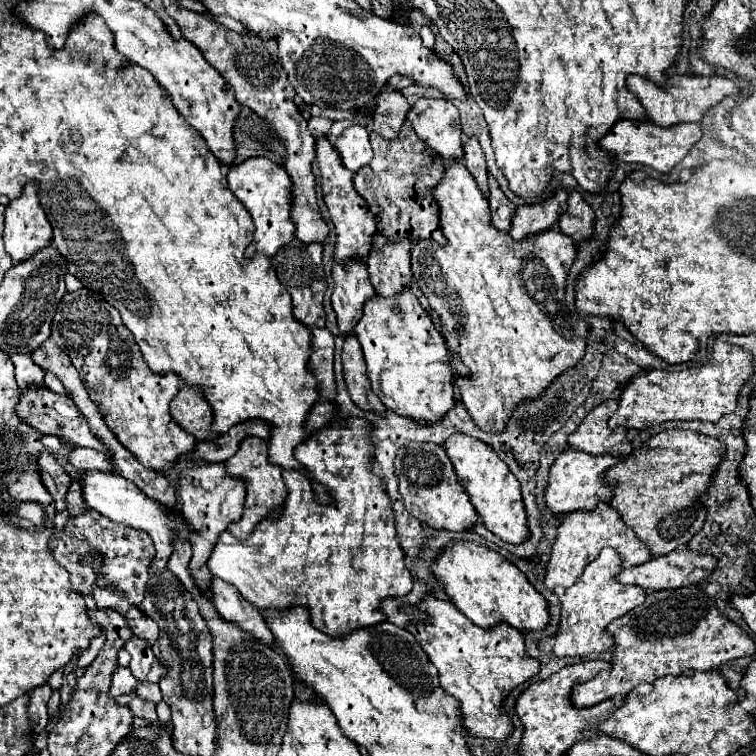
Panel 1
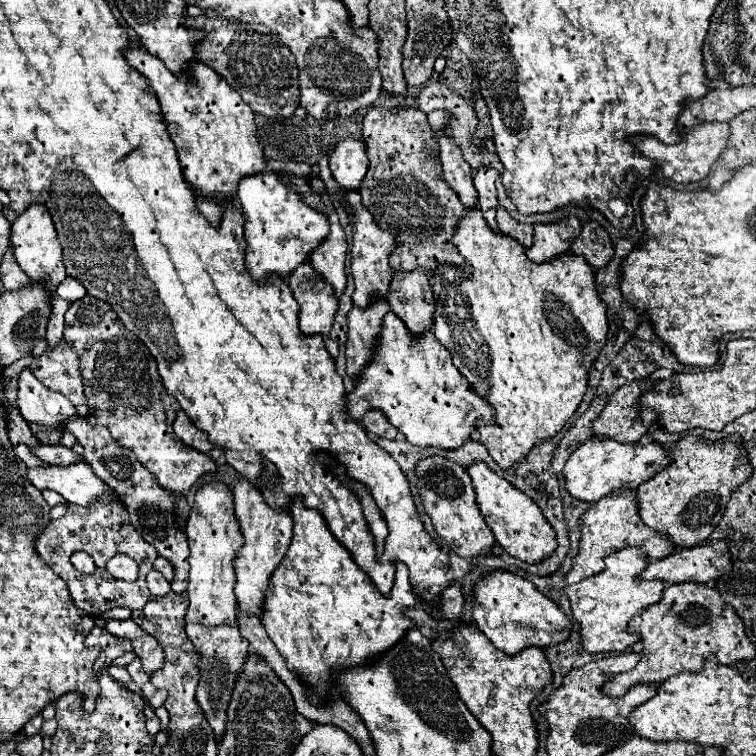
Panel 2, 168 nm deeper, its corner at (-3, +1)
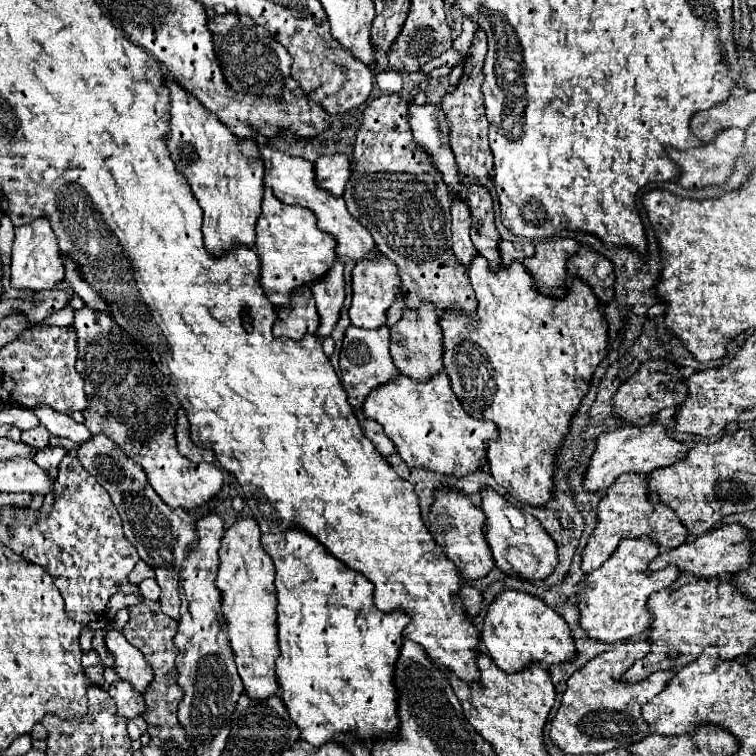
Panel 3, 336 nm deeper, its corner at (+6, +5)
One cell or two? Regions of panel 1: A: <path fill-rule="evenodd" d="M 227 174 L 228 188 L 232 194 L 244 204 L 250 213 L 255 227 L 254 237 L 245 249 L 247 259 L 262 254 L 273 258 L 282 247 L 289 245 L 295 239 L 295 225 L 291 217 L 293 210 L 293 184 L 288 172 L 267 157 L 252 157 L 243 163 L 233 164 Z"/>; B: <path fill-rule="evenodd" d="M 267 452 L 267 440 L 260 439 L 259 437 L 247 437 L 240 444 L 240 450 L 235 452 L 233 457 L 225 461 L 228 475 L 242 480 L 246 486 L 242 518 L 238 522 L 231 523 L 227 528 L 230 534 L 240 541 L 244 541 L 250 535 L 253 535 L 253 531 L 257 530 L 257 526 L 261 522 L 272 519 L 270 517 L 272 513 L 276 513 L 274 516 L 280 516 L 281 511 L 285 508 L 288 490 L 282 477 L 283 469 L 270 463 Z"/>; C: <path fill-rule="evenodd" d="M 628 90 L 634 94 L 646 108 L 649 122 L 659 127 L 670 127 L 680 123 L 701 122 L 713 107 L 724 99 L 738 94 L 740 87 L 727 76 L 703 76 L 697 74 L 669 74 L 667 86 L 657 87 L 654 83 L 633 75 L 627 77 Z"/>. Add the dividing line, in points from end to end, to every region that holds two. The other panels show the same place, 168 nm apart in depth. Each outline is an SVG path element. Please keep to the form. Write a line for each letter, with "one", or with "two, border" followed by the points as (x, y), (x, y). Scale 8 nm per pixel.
A: one
B: one
C: one

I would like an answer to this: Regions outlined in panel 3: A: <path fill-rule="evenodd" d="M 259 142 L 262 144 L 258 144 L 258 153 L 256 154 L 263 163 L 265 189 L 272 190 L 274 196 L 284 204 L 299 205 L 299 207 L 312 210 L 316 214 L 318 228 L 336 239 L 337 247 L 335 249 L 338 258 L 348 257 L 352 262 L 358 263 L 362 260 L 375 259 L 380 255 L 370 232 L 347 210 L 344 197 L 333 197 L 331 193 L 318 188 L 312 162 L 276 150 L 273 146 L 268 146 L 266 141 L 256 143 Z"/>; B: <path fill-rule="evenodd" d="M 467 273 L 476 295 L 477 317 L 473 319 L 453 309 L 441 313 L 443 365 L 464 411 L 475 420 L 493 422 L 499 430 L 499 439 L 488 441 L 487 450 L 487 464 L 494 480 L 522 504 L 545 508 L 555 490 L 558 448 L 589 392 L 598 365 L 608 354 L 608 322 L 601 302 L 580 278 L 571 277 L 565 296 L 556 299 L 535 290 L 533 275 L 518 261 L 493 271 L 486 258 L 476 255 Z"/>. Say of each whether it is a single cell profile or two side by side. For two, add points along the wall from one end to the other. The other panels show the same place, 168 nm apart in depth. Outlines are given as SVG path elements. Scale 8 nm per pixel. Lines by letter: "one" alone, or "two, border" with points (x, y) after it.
A: one
B: one

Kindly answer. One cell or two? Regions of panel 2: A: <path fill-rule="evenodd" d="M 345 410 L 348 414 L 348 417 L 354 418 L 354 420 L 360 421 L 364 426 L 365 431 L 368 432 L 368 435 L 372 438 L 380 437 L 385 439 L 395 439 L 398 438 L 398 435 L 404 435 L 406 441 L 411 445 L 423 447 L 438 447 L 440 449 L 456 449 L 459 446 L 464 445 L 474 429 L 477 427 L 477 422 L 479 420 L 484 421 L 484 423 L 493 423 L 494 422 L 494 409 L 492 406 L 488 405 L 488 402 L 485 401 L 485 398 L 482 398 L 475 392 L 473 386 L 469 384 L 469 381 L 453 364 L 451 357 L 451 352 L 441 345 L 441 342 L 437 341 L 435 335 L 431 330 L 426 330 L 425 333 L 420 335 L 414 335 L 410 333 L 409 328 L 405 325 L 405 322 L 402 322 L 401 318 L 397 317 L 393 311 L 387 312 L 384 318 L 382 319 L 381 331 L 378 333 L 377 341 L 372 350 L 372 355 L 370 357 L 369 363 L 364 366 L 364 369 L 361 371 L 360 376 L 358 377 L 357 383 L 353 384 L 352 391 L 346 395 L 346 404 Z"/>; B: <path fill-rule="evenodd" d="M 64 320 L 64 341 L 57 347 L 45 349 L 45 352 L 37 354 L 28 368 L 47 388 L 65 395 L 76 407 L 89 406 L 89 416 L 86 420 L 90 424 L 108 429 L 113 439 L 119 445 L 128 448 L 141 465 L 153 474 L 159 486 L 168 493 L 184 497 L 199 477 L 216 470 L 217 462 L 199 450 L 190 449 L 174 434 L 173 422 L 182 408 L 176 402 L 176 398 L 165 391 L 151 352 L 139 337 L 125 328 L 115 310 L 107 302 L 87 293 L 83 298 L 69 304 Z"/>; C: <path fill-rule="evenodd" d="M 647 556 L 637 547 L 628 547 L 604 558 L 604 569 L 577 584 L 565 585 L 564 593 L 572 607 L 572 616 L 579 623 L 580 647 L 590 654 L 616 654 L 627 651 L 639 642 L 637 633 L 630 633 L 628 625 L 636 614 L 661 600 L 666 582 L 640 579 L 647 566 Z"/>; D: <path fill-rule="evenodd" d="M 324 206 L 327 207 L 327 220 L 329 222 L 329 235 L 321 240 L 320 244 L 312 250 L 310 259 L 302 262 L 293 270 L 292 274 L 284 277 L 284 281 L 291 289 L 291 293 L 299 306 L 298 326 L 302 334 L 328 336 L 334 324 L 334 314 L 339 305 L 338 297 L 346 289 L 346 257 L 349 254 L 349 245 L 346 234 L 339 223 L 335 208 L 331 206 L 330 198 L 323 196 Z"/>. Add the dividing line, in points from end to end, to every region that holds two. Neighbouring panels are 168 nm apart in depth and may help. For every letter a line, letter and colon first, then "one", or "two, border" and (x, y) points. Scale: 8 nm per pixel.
A: two, border (360, 420), (360, 417), (369, 408), (377, 408), (401, 433)
B: two, border (63, 341), (75, 351), (77, 356), (86, 404)
C: one
D: two, border (309, 259), (312, 267), (333, 289), (333, 293), (337, 297)

